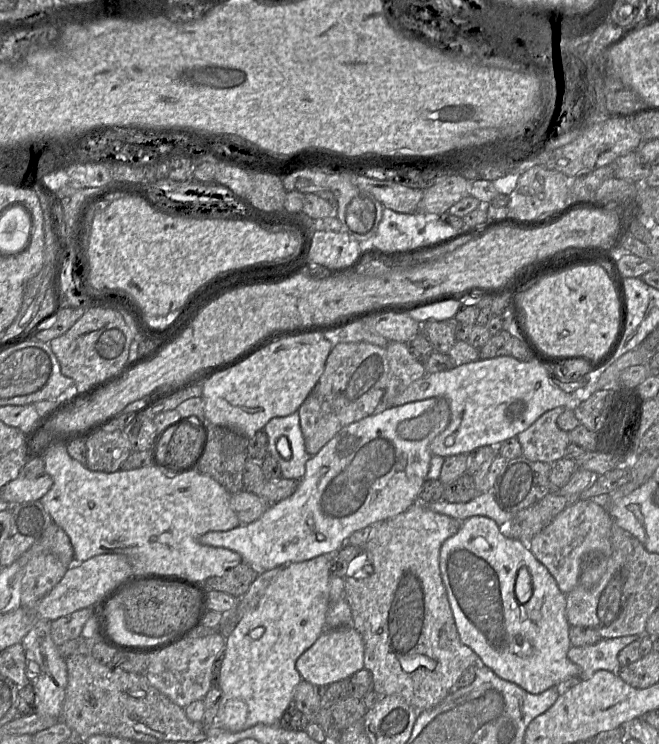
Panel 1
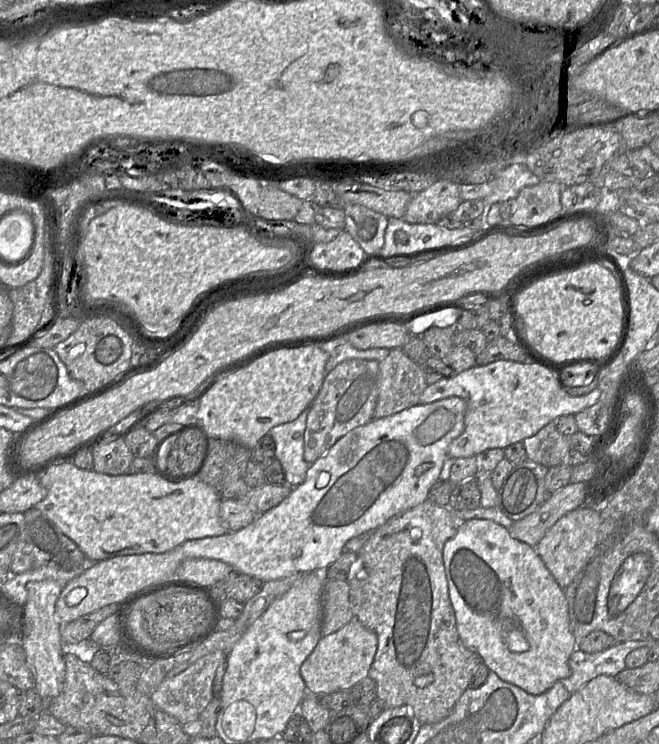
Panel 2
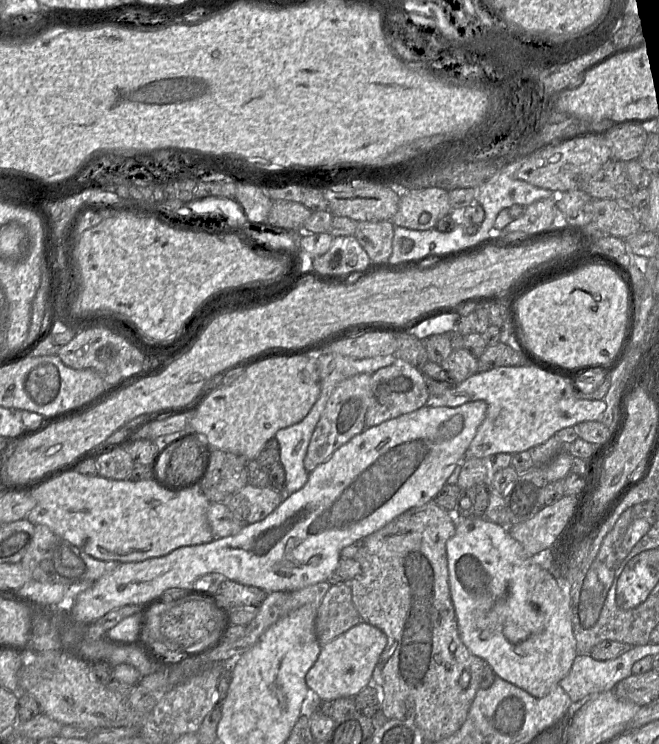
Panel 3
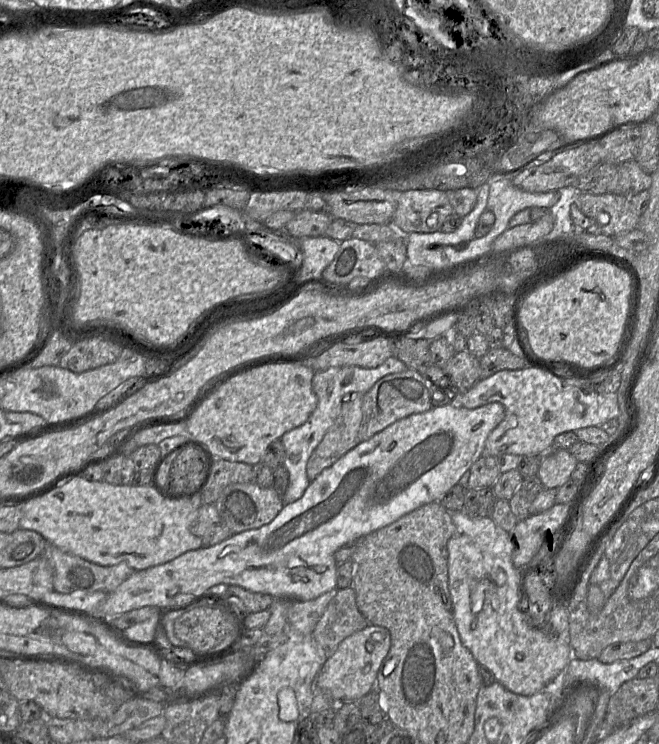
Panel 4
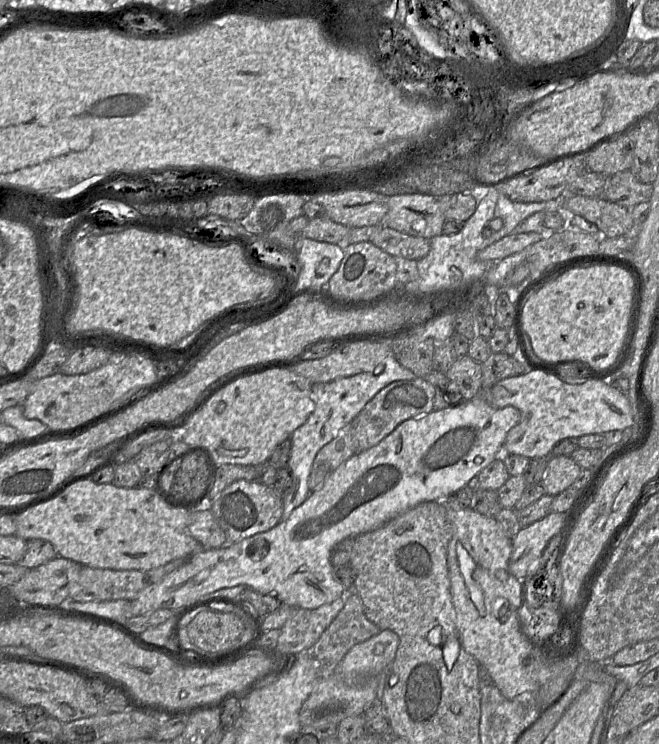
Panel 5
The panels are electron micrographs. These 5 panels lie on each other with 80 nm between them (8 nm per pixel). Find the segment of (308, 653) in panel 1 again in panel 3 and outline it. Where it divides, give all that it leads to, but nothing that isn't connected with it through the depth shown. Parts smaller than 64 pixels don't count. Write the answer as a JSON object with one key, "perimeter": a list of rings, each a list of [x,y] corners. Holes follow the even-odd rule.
{"perimeter":[[[361,622],[334,640],[321,646],[319,656],[307,672],[308,688],[324,701],[353,698],[372,680],[373,670],[387,645],[387,636],[380,629]]]}

